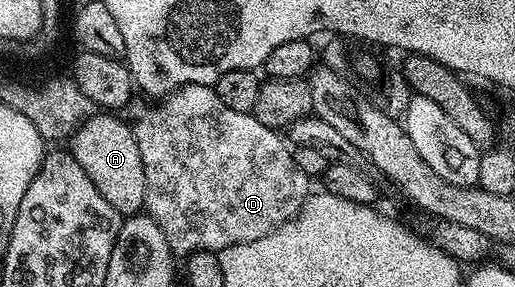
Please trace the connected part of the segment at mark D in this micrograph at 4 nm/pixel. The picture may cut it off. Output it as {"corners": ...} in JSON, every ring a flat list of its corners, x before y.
{"corners":[[210,84,177,88,163,101,161,112,152,105,155,103,144,103,148,104,133,103,130,108,132,133,146,170,144,208,162,226,162,234,166,234,166,242,170,242,170,250,177,257,187,257,189,252,219,254,224,248,266,238,266,234,300,213,310,195,310,178,298,170,289,141,277,129,262,126,251,112,230,110]]}

